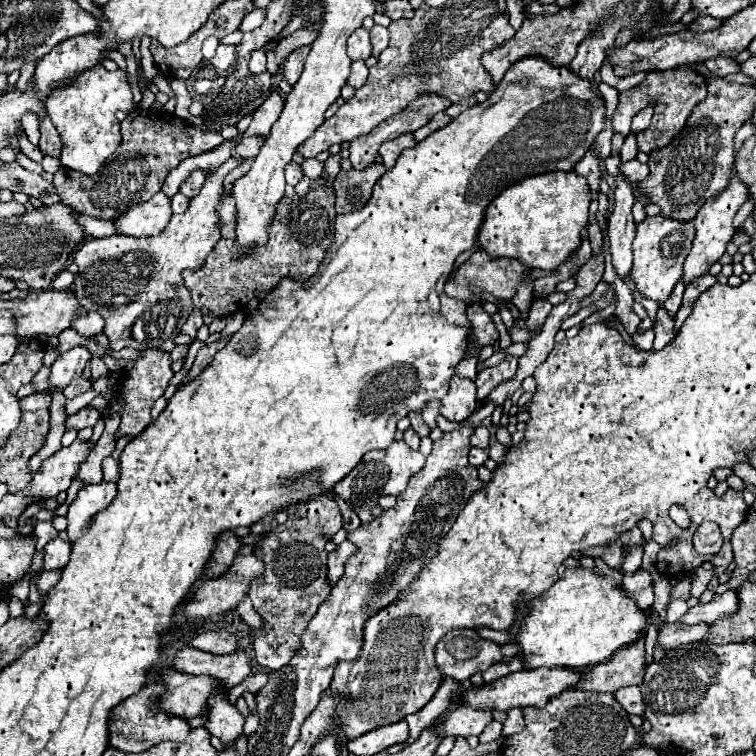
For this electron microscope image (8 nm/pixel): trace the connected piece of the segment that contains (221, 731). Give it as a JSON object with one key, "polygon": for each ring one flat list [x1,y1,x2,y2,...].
{"polygon":[[221,691,211,695,207,701,207,723,205,729,223,741,223,747,231,747,233,741,243,735,245,717,235,705,227,701,227,693]]}

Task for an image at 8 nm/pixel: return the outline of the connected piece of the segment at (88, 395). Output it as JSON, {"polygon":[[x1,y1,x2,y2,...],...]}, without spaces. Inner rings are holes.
{"polygon":[[91,387,91,389,84,394,73,399,67,399,67,403,65,403,66,416,73,415,80,409,86,407,97,395,97,391]]}

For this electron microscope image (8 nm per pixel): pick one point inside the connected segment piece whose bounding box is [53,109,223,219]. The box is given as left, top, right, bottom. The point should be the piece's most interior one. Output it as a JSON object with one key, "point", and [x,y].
{"point":[154,142]}

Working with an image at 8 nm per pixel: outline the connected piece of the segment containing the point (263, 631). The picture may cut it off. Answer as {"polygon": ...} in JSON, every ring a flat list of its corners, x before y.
{"polygon":[[327,495,291,503,287,511,289,519,269,533,263,533,263,539,253,545,253,555,265,563,265,569,263,575,251,583,249,597,253,601,253,609,263,617,263,627,249,629,249,633,253,637,257,665,269,671,285,667,287,659,295,655,299,635,331,593,331,585,327,581,325,543,343,527,341,511]]}

